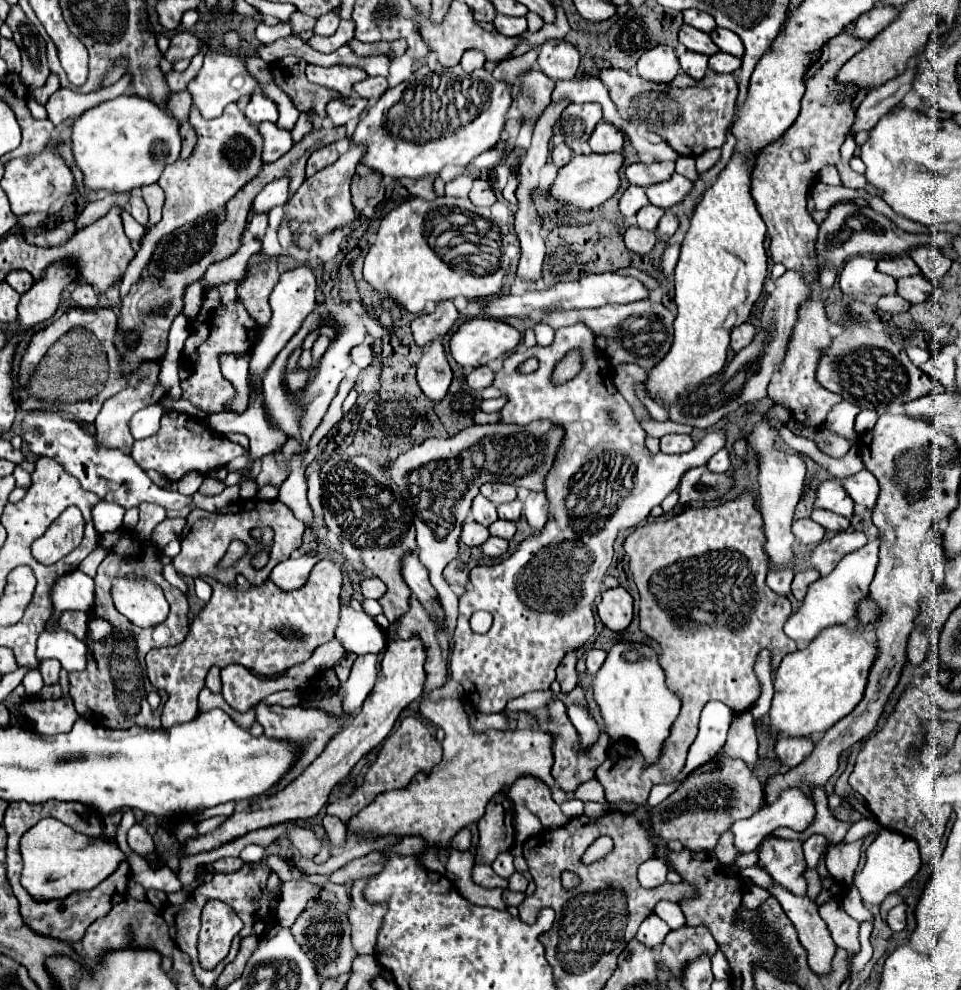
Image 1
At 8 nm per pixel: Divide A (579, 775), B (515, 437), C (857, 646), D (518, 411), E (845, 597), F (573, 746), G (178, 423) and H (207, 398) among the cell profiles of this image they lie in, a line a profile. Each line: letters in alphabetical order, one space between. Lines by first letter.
A F
B
C
D
E
G
H

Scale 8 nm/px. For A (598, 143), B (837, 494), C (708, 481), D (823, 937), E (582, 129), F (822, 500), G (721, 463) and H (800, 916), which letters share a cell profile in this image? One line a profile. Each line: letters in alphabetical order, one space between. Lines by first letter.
A
B F
C
D H
E
G

